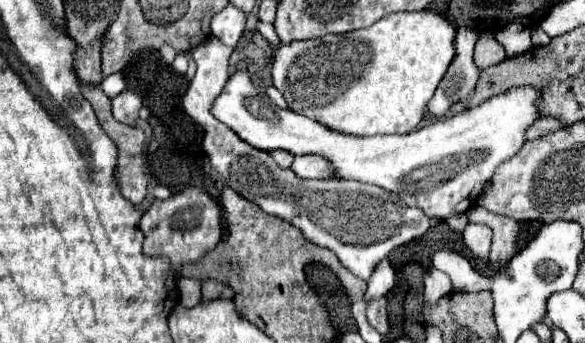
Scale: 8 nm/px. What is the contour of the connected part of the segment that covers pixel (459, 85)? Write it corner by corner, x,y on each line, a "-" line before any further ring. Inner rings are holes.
457,27
455,35
455,59
451,61
445,77
441,79
433,99
429,101
429,113
443,117
449,107
473,93
479,81
479,69
473,61
473,45
475,45
475,31
469,27

